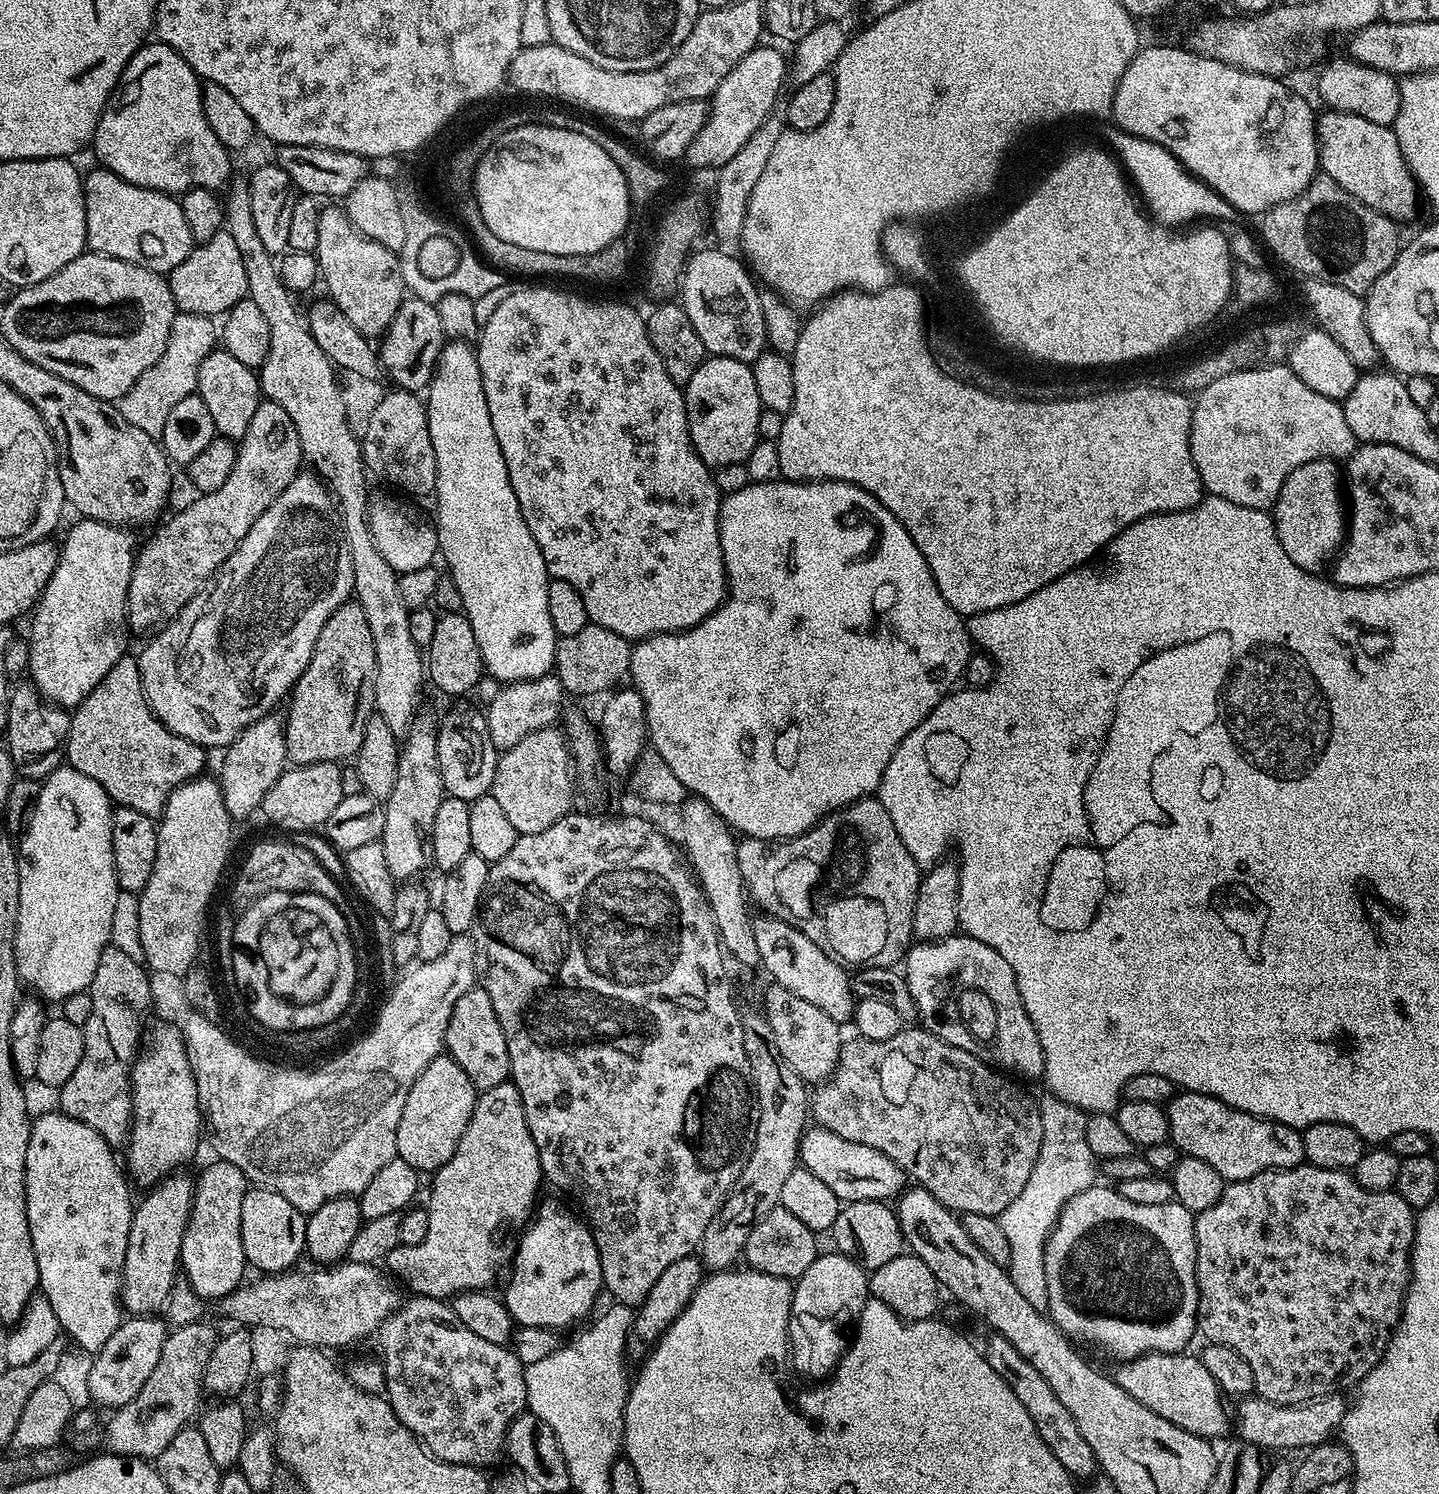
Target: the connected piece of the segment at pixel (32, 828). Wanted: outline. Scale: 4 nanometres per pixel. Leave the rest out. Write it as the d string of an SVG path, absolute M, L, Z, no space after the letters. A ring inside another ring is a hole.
M61 766L45 776L38 794L38 802L34 806L34 814L28 823L28 829L23 832L18 840L20 854L20 885L18 886L18 926L16 927L16 970L21 981L32 988L36 988L45 1001L56 1000L62 1002L70 994L89 991L92 987L94 970L98 970L98 958L102 958L102 950L109 947L112 935L110 926L114 922L114 902L120 897L118 878L114 870L114 846L112 845L112 810L113 801L108 799L106 790L94 782L94 778L86 778L78 770Z

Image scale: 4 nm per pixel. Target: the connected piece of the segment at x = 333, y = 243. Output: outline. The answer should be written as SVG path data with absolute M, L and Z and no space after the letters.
M321 207L318 218L318 246L315 250L322 284L328 287L327 295L333 304L350 318L350 323L364 336L383 337L384 331L394 322L400 303L406 298L406 289L400 257L386 246L366 238L348 221L343 207Z

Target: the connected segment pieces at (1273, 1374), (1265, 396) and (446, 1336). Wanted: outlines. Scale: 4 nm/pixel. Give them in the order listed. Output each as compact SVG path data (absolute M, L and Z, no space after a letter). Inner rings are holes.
M1310 1163L1299 1164L1296 1168L1273 1168L1271 1172L1263 1172L1254 1178L1245 1180L1234 1180L1224 1185L1222 1198L1210 1210L1195 1213L1196 1218L1196 1281L1200 1291L1200 1315L1198 1317L1198 1332L1203 1339L1210 1344L1225 1344L1230 1346L1230 1350L1238 1350L1238 1354L1250 1366L1250 1374L1254 1374L1254 1392L1264 1400L1269 1400L1275 1404L1306 1404L1310 1400L1318 1400L1321 1396L1328 1395L1329 1392L1344 1390L1347 1384L1359 1385L1364 1375L1375 1368L1384 1356L1384 1351L1388 1349L1388 1344L1392 1340L1392 1333L1400 1324L1400 1314L1404 1310L1404 1296L1408 1292L1408 1281L1412 1278L1412 1244L1416 1240L1416 1218L1417 1213L1403 1200L1394 1190L1390 1192L1375 1192L1366 1190L1358 1186L1355 1175L1338 1170L1326 1170Z
M1284 364L1242 370L1238 374L1226 374L1226 378L1218 378L1218 382L1210 382L1210 386L1195 397L1192 405L1188 441L1205 493L1226 498L1226 502L1234 502L1238 506L1261 510L1273 507L1286 478L1304 463L1315 460L1340 462L1358 447L1343 407L1337 401L1322 398L1322 394L1310 390L1310 386L1306 386L1306 382L1302 382L1302 378Z
M413 1295L408 1299L385 1318L378 1331L380 1352L384 1355L386 1399L394 1414L420 1439L430 1455L447 1464L487 1469L487 1464L494 1463L505 1451L506 1433L514 1418L527 1409L526 1365L511 1347L478 1338L454 1314L451 1303L429 1296Z

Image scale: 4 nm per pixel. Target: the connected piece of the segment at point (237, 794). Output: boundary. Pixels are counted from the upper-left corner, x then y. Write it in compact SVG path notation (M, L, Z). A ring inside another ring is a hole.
M269 714L258 718L250 726L242 730L242 734L223 749L224 761L220 764L218 783L226 802L226 810L232 815L233 821L240 822L243 816L248 816L259 809L266 798L266 790L278 782L278 778L289 763L284 737L283 715Z

